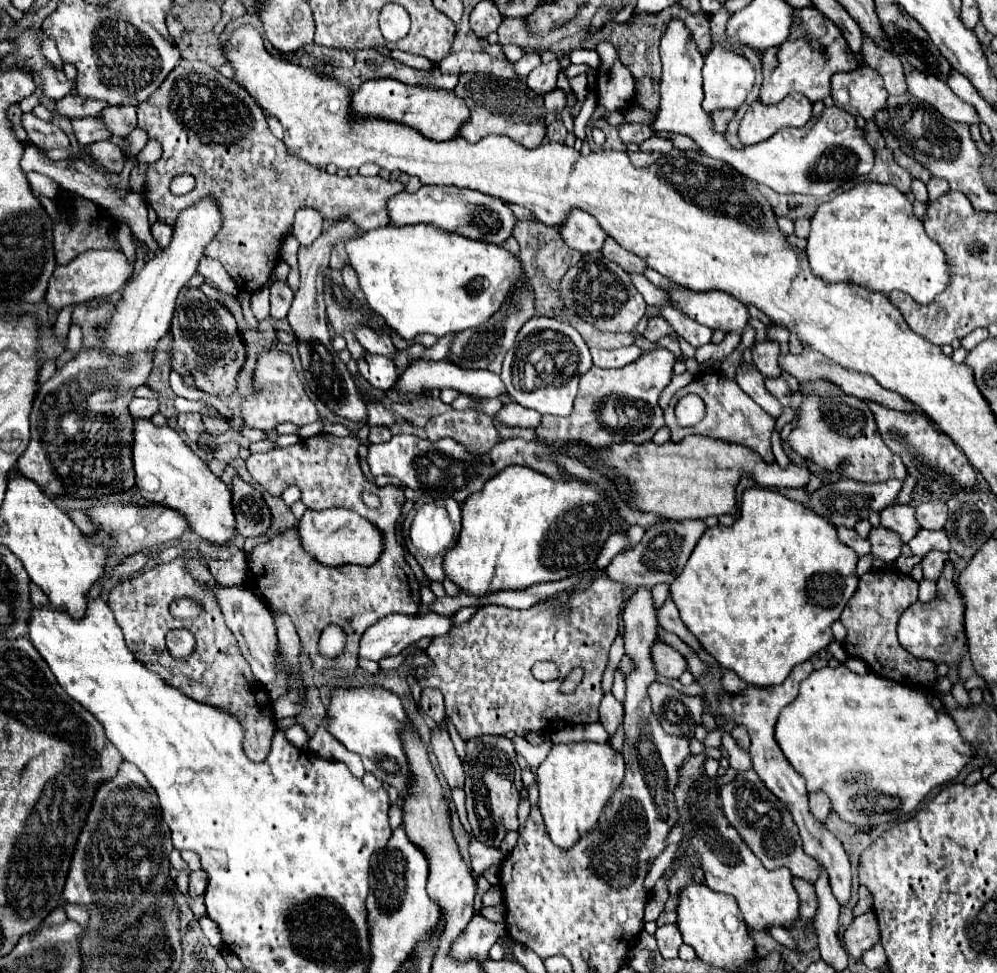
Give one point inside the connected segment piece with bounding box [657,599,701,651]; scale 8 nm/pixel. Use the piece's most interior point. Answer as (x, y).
(668, 615)

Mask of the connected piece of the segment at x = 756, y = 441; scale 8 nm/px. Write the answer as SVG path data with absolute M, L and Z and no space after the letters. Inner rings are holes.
M701 373L689 385L679 389L671 397L671 401L665 409L665 425L669 425L673 441L681 441L687 435L703 435L703 437L713 437L713 439L721 439L721 441L727 441L727 443L737 443L737 445L749 447L749 449L757 451L765 461L773 461L771 433L773 433L773 427L775 427L775 419L769 417L747 393L741 393L741 387L733 379L727 379L721 373ZM689 393L695 393L703 399L705 417L693 427L681 427L675 419L675 405L681 397L685 397Z

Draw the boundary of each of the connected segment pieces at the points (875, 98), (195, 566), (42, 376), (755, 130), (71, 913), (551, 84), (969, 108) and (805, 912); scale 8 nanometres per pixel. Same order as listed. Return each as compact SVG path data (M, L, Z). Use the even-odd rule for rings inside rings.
M867 65L831 77L831 97L839 109L863 119L873 119L877 111L885 109L887 89L881 75Z
M187 561L187 573L205 589L211 589L221 611L223 611L223 617L225 617L225 623L227 627L233 631L237 643L239 643L239 649L241 649L241 655L245 657L245 661L251 665L251 671L255 675L255 679L259 683L269 683L273 681L273 645L277 643L277 629L275 629L275 623L273 623L273 617L269 613L269 609L265 607L265 603L253 595L249 589L245 587L223 587L219 585L213 575L209 573L209 567L203 565L201 561Z
M54 358L43 364L39 374L38 386L43 385L43 383L45 383L49 377L53 376L57 368L56 362L57 358Z
M791 93L775 105L765 105L757 99L741 121L739 139L743 145L753 145L769 139L781 127L803 127L813 115L811 109L813 103L801 93Z
M69 903L69 905L65 905L65 911L67 911L67 917L73 919L73 921L77 921L79 925L83 925L83 927L89 925L89 911L85 909L85 905L73 905L73 903Z
M553 59L549 63L541 63L539 67L535 67L529 77L527 77L527 85L529 89L533 89L539 95L545 95L549 91L555 89L555 79L557 79L557 71L559 71L559 61Z
M909 71L905 75L907 79L907 89L909 93L913 93L917 99L929 103L931 107L935 107L943 117L951 119L951 121L959 121L959 123L981 123L977 111L973 109L973 105L961 101L945 81L921 73L921 71Z
M793 879L793 885L795 885L795 891L799 893L799 899L801 899L801 917L811 921L815 917L815 911L817 911L817 895L815 895L815 889L811 883L807 881L801 881L801 879Z

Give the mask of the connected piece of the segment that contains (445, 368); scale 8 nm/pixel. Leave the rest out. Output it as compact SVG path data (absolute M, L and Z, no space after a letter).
M415 361L411 363L405 373L399 377L397 381L397 389L401 393L423 393L423 391L431 391L431 389L443 389L443 387L451 387L457 389L459 393L483 399L483 397L499 397L505 387L501 385L499 375L493 375L489 371L475 371L475 369L461 369L449 361Z

